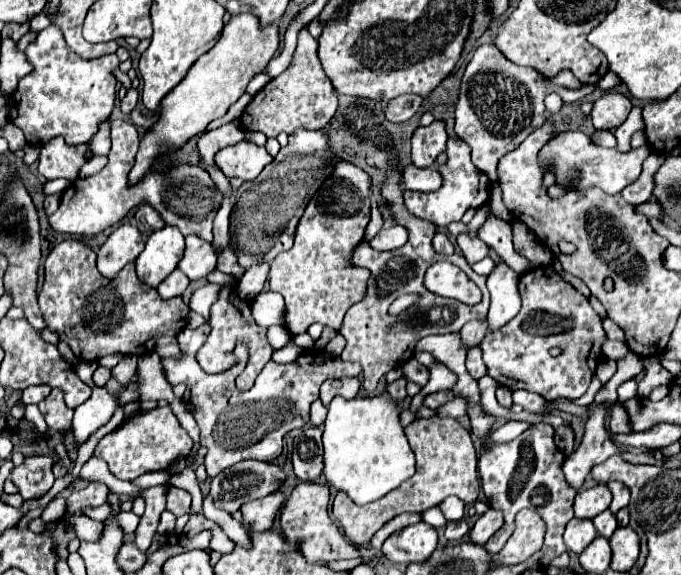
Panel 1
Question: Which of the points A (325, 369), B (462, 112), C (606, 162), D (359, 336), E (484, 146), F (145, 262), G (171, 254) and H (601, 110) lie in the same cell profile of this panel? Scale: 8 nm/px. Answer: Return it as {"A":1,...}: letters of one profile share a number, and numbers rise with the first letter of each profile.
{"A":1,"B":2,"C":3,"D":4,"E":2,"F":5,"G":5,"H":6}

